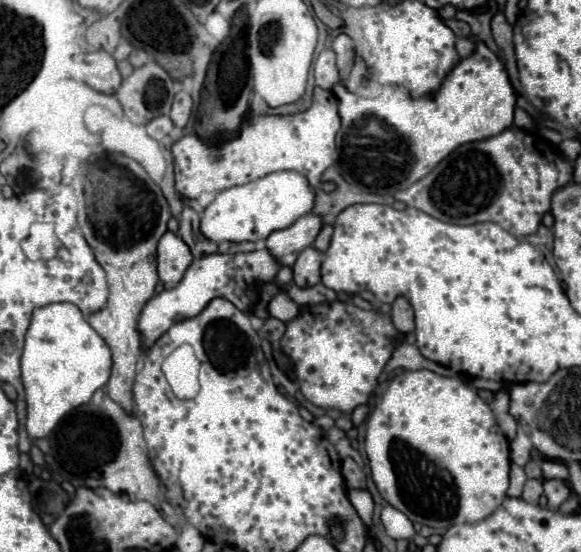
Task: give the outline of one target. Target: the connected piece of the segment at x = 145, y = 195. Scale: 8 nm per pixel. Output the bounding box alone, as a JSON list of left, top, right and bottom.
[75,152,167,414]

